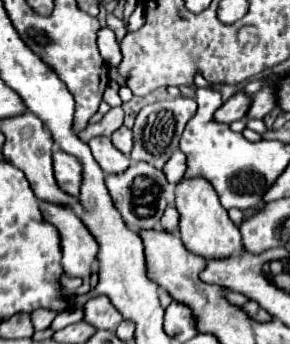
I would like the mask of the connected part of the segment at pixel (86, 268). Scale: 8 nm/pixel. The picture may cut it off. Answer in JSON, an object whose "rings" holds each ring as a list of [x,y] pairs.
{"rings":[[[41,201],[39,207],[45,221],[59,229],[65,273],[81,279],[91,277],[95,273],[99,245],[89,229],[85,229],[85,223],[79,221],[79,215],[71,207],[61,207],[45,201]]]}

